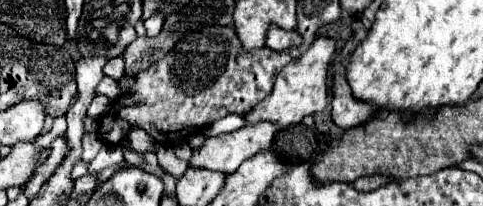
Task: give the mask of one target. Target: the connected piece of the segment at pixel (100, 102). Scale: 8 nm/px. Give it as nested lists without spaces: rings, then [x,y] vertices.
[[[104,95],[94,97],[94,101],[92,101],[90,107],[88,107],[88,115],[90,115],[92,119],[102,117],[102,113],[106,113],[106,105],[110,105],[110,99],[108,99],[108,97],[104,97]]]

